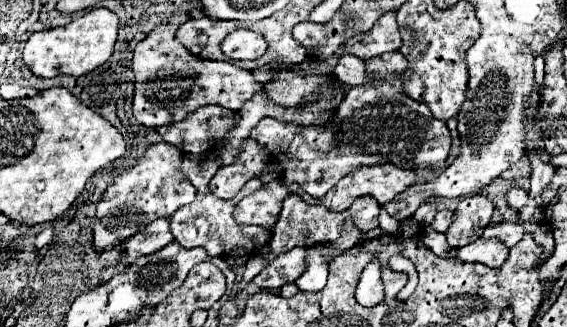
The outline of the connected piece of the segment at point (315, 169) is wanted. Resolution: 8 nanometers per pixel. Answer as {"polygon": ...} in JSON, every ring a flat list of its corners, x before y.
{"polygon":[[387,52,375,58,365,60,367,68,375,74,381,74,385,82,381,86,359,86,347,92,345,100,341,102,335,118,331,124,325,128,301,128,293,124,285,124,275,118,263,118,249,134,257,144,265,146,275,158,275,162,281,166,285,172,285,182,297,182,305,192,319,196,329,192,341,176,349,174,355,168,361,166,375,166,375,164,397,164,401,168,417,168,417,166,427,166,427,168,441,168,447,160,447,152,451,148,451,136,445,126,445,122,435,120,429,112,429,108,421,102,409,100,405,96,405,90,401,88,401,72,405,72,407,60,401,52]]}

